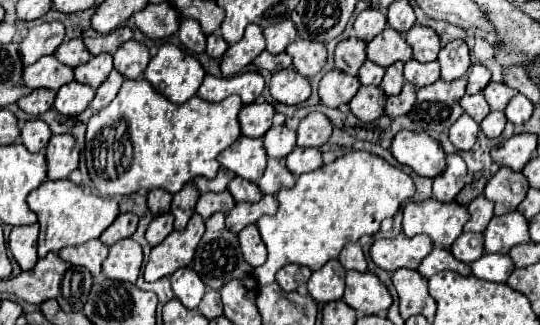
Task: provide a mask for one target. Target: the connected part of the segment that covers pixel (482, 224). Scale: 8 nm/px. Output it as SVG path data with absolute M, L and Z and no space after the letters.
M479 195L477 199L473 199L473 201L467 205L467 209L469 209L471 219L465 223L463 231L477 231L477 233L485 231L487 223L489 223L491 217L493 217L493 205L491 205L491 201L487 201L483 195Z

